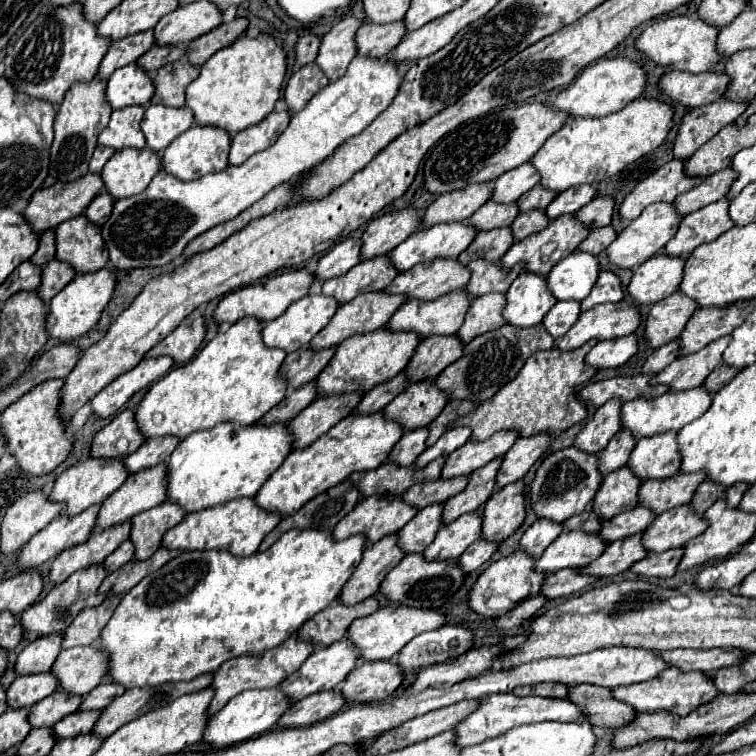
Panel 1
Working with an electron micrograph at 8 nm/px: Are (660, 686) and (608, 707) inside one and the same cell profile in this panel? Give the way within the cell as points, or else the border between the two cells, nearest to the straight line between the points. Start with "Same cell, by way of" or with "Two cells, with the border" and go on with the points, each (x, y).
Two cells, with the border (612, 689), (612, 696), (617, 701), (625, 702), (626, 704), (628, 704), (628, 706), (631, 706), (637, 713)

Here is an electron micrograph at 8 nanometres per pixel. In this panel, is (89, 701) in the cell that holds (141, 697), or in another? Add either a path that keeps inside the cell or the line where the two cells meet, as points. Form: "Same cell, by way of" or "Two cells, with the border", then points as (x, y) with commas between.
Two cells, with the border (102, 711), (110, 702), (115, 701), (117, 697), (124, 694), (127, 689)

